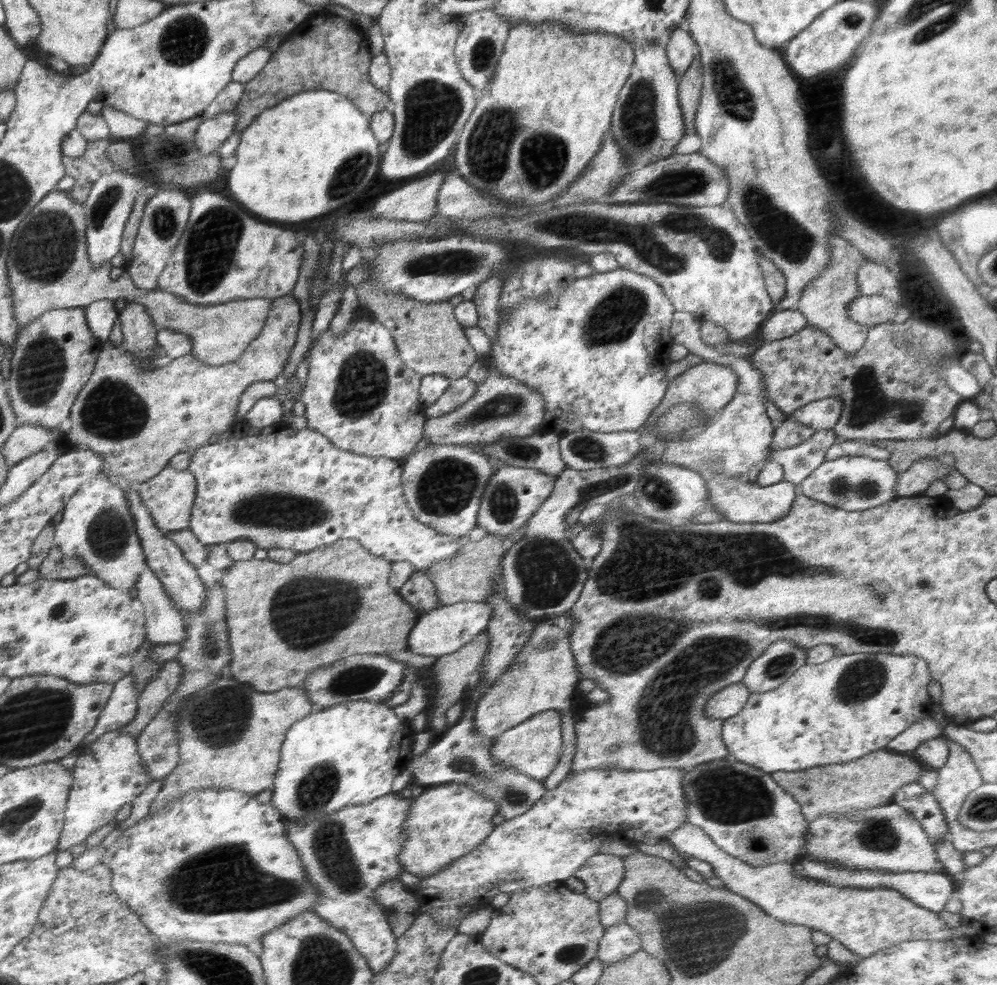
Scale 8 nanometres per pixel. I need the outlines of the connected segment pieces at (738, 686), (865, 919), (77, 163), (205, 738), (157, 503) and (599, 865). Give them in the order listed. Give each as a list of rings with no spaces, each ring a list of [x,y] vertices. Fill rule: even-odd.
[[[744,682],[732,684],[714,694],[705,704],[705,714],[710,718],[727,719],[743,709],[752,693]]]
[[[688,822],[669,834],[666,840],[676,850],[687,852],[690,856],[711,864],[713,874],[720,878],[726,889],[754,902],[754,905],[775,920],[822,930],[862,958],[900,942],[942,940],[980,933],[978,925],[965,921],[959,930],[950,931],[935,912],[918,906],[894,889],[839,887],[802,878],[795,873],[794,864],[786,861],[760,867],[748,864],[730,856],[714,844],[702,829]]]
[[[106,139],[88,141],[82,156],[78,158],[64,156],[66,176],[72,176],[75,180],[74,186],[67,193],[73,195],[77,202],[85,202],[89,189],[92,189],[93,184],[105,175],[104,172],[116,170],[105,157],[105,150],[109,143],[110,141]]]
[[[223,673],[181,706],[181,760],[174,773],[163,779],[163,787],[152,801],[149,812],[162,810],[195,788],[240,790],[253,795],[271,789],[287,730],[317,709],[313,703],[301,687],[262,693]]]
[[[166,465],[157,477],[150,478],[150,481],[140,483],[136,489],[138,495],[149,507],[154,522],[163,532],[179,531],[189,528],[193,506],[197,499],[197,476],[188,470],[176,470]]]
[[[598,853],[574,874],[586,886],[585,894],[598,904],[612,895],[625,876],[625,859],[617,855]]]

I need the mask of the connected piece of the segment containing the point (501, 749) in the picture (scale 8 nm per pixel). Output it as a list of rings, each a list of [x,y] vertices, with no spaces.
[[[558,709],[538,713],[530,717],[528,721],[521,722],[520,725],[496,737],[490,749],[491,758],[499,762],[501,766],[511,766],[534,780],[545,782],[546,777],[556,767],[564,749],[560,731],[561,724],[562,716],[558,713]]]

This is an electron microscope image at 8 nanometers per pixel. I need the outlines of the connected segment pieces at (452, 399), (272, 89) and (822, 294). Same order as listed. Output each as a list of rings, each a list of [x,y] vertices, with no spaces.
[[[465,376],[458,380],[452,380],[449,388],[446,389],[446,392],[434,404],[424,406],[424,413],[427,419],[438,418],[462,406],[474,396],[476,389],[475,384]]]
[[[327,12],[311,16],[285,37],[268,64],[244,84],[244,92],[234,110],[237,112],[235,132],[244,132],[262,110],[272,108],[298,92],[309,90],[334,91],[346,95],[368,114],[380,113],[391,107],[391,100],[388,94],[370,83],[369,66],[372,59],[368,37],[353,19],[332,16]]]
[[[834,236],[829,242],[831,260],[809,286],[802,291],[799,303],[795,306],[806,317],[808,324],[817,326],[830,336],[835,345],[853,355],[870,334],[868,325],[861,325],[848,318],[847,308],[857,297],[859,268],[863,265],[863,254],[852,243],[842,237]]]

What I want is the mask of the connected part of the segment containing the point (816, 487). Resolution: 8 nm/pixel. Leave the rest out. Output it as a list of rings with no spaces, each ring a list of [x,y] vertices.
[[[842,456],[828,460],[815,468],[798,486],[798,492],[809,499],[847,511],[861,511],[890,502],[896,496],[899,474],[887,461],[873,460],[866,456]]]

